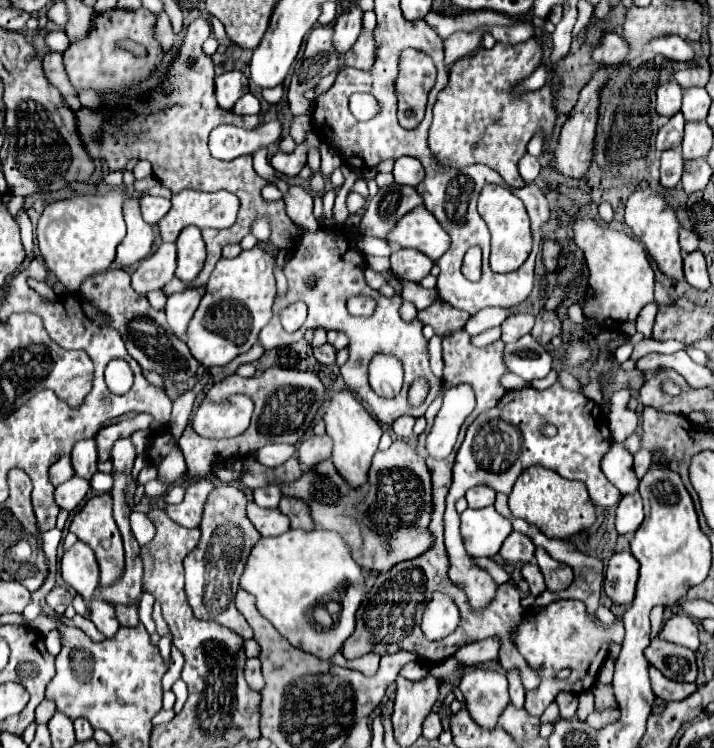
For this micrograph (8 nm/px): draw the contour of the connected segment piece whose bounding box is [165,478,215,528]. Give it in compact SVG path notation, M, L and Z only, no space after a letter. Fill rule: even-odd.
M211 478L191 480L185 488L183 502L173 504L173 506L165 506L167 516L185 528L199 528L207 496L213 488L215 488L215 482Z

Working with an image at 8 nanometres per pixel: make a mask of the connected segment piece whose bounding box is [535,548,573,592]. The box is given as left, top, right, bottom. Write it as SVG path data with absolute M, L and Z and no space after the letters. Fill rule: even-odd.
M543 548L535 550L535 560L537 560L537 564L545 576L545 584L547 584L549 592L565 590L571 584L571 580L573 580L571 566L559 562L559 560L553 560Z

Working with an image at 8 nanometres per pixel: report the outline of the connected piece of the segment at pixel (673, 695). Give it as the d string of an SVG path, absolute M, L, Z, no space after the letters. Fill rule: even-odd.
M653 666L649 668L649 678L651 678L651 688L653 688L655 696L665 698L665 700L683 700L683 698L687 698L689 694L693 694L697 690L697 684L667 680Z

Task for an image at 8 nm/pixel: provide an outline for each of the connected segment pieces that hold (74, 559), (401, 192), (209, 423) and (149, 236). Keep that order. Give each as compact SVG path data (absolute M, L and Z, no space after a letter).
M77 540L61 558L63 580L83 596L85 602L91 600L95 588L99 586L99 564L93 550Z
M391 184L387 188L379 188L379 192L367 204L359 230L361 234L385 238L395 222L417 206L423 206L423 200L421 194L411 186Z
M233 394L223 404L201 400L195 408L191 424L199 436L205 438L233 438L247 430L253 412L253 400L245 394Z
M127 200L123 206L123 214L125 214L125 222L127 222L127 236L117 246L115 262L119 266L131 266L131 264L143 260L151 252L155 232L141 218L139 200Z

